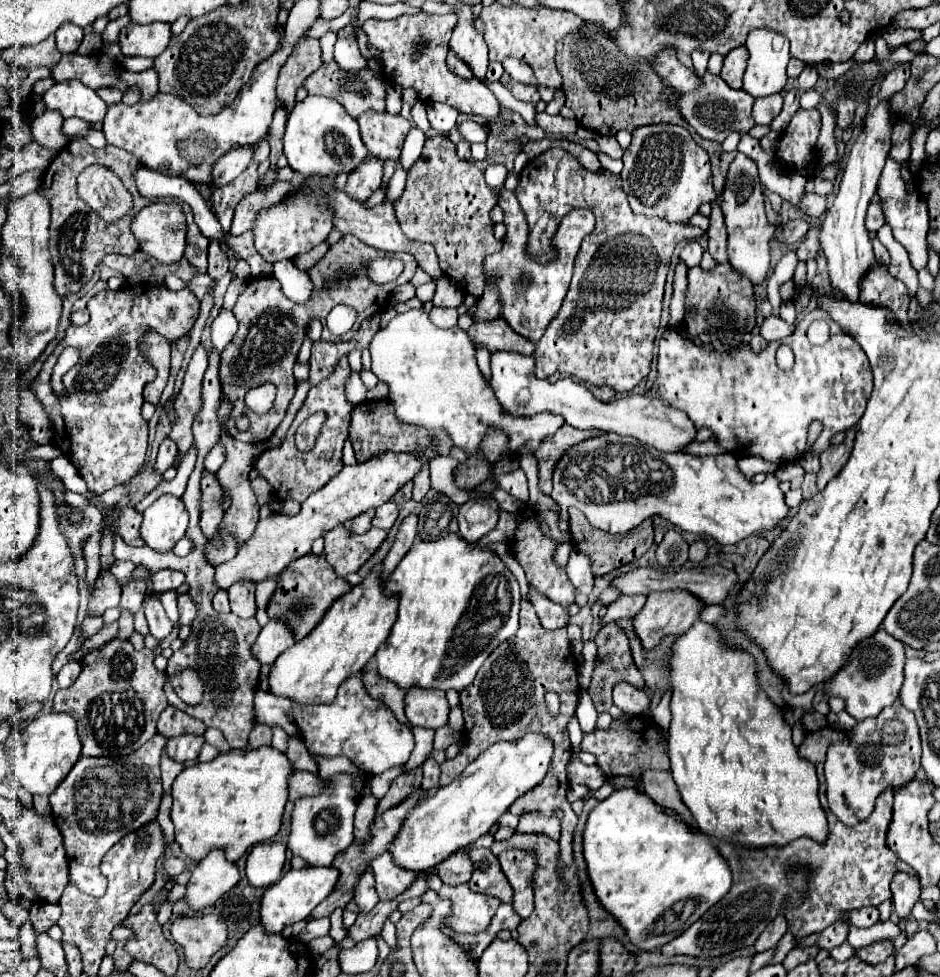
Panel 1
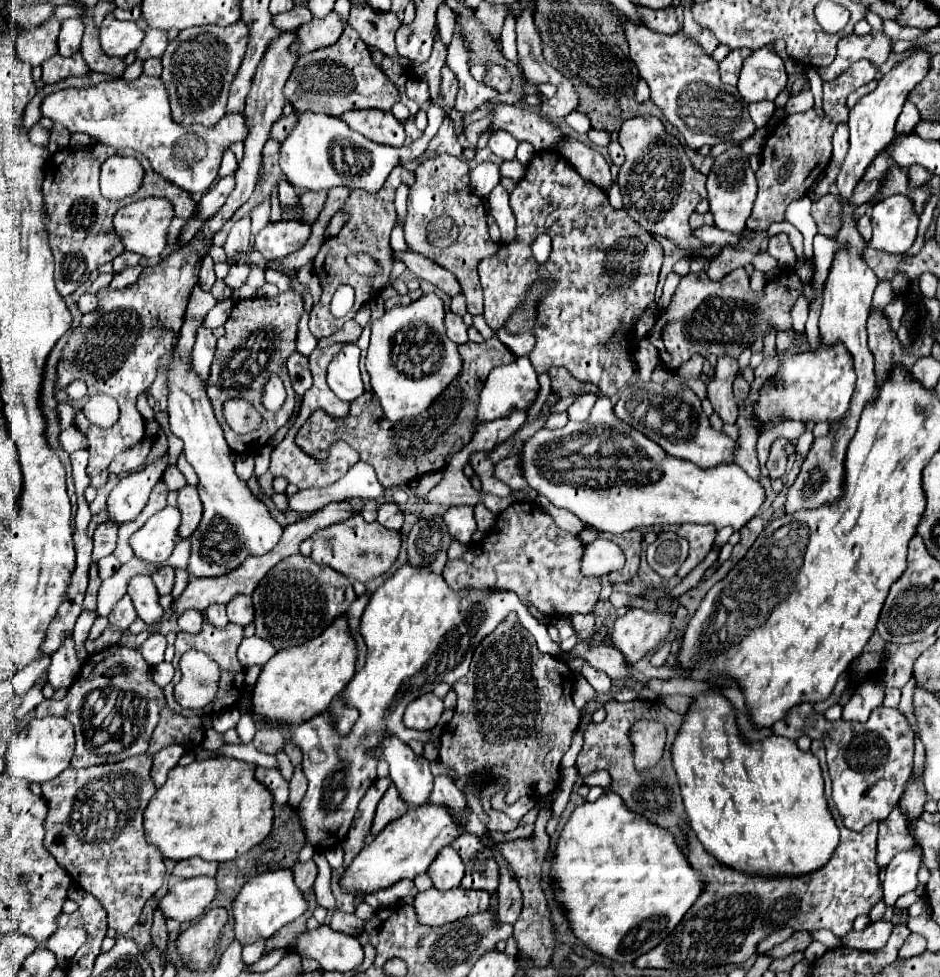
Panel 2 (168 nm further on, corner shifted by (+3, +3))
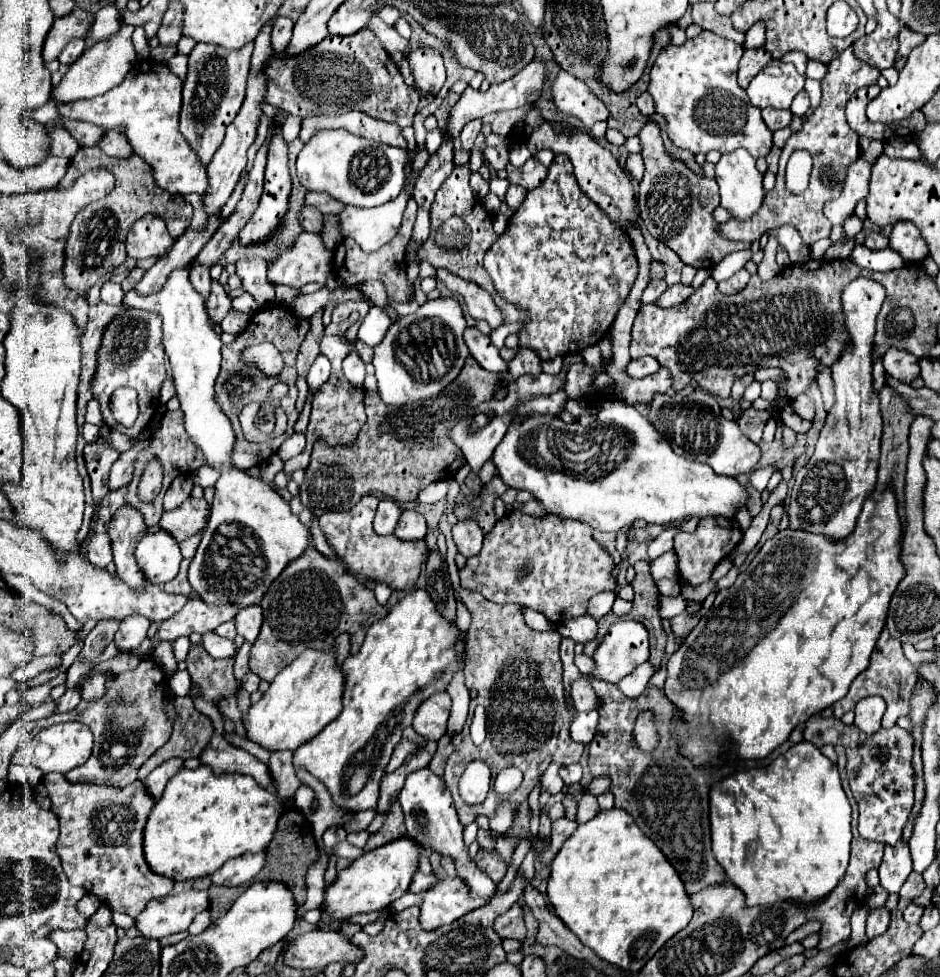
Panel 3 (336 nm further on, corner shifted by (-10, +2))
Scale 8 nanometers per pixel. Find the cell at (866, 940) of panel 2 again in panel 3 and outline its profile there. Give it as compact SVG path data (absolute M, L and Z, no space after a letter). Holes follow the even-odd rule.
M887 908L873 910L869 914L869 918L867 918L867 938L873 940L873 938L885 934L887 928L889 928L889 924L891 924L891 912Z

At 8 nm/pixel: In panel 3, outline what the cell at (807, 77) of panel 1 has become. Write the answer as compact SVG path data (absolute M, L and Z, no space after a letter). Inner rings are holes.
M805 88L795 96L795 100L793 100L793 104L791 104L791 110L793 110L793 114L797 114L797 116L803 116L803 114L809 110L809 96L807 96Z

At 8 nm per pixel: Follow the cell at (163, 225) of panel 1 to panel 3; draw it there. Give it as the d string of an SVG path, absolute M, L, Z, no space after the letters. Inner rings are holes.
M145 214L127 234L127 254L135 260L159 258L173 246L173 238L161 216Z

